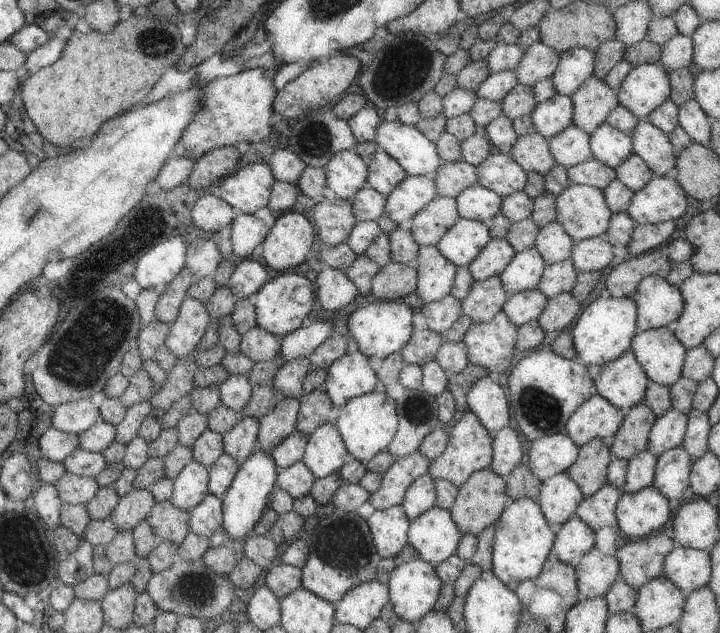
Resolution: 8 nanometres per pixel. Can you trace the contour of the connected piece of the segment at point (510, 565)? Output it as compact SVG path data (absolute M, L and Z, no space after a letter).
M529 498L513 500L509 506L503 508L498 520L493 524L489 574L512 590L519 582L531 580L539 575L550 555L553 542L553 532L541 516L539 506Z

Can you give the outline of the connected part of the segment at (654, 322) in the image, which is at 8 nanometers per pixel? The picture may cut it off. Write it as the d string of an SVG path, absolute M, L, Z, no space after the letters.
M645 276L630 298L636 306L635 334L670 327L683 309L678 288L657 276Z

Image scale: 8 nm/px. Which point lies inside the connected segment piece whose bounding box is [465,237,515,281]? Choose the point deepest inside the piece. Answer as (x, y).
(497, 253)

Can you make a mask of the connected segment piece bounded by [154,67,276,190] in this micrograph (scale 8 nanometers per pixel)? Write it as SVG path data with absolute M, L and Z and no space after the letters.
M260 67L239 68L231 75L216 77L205 84L201 108L187 124L187 128L183 128L170 158L155 176L159 188L171 190L186 181L194 162L213 148L236 146L239 142L252 144L268 138L271 131L269 117L273 114L272 104L276 91L272 86L273 80L265 77L264 71Z

